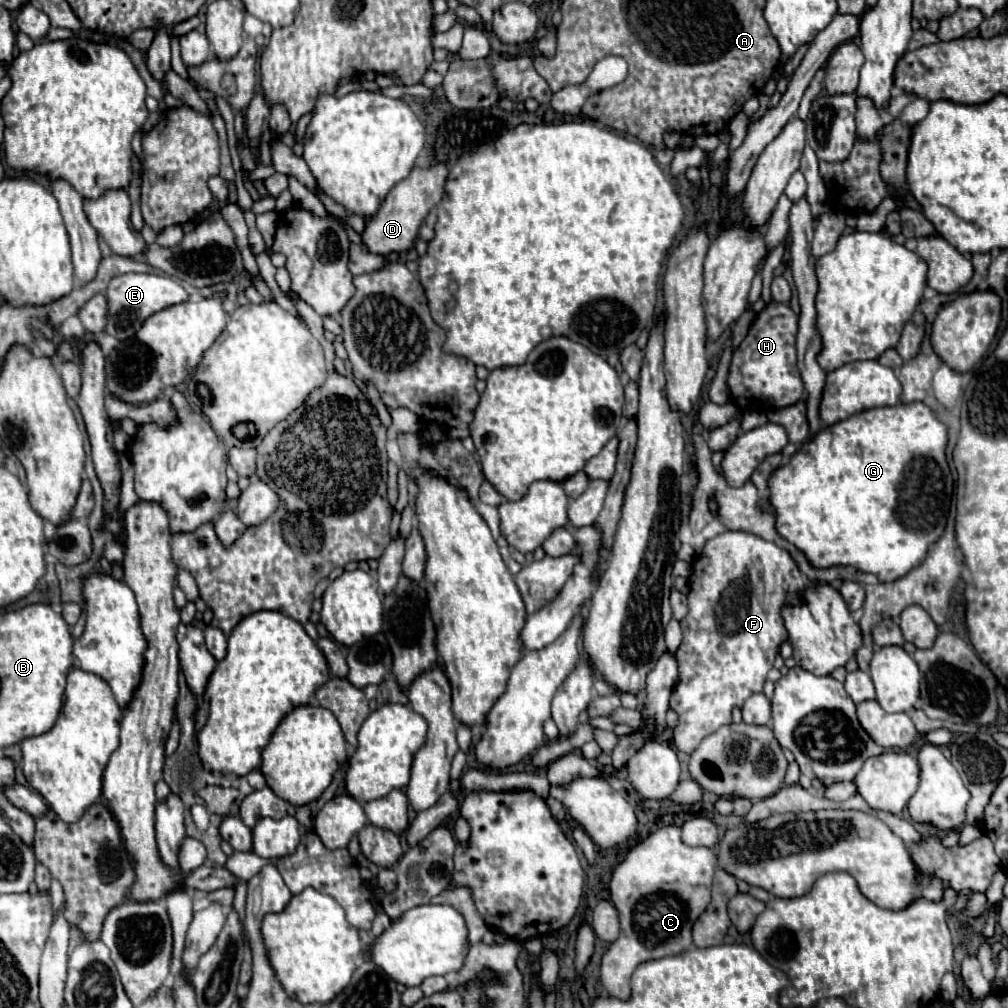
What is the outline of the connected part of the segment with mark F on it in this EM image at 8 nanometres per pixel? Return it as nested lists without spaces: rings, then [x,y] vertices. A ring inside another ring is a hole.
[[[724,531],[714,539],[706,541],[704,551],[692,563],[688,595],[690,611],[686,619],[680,621],[684,633],[682,643],[676,651],[676,659],[680,663],[680,677],[670,697],[670,707],[680,717],[678,725],[674,727],[674,745],[678,751],[690,755],[704,737],[712,735],[720,725],[732,723],[732,707],[742,707],[742,703],[752,693],[762,691],[778,647],[788,639],[780,609],[782,605],[796,605],[802,589],[802,573],[798,571],[788,551],[780,549],[778,545],[744,531]]]

